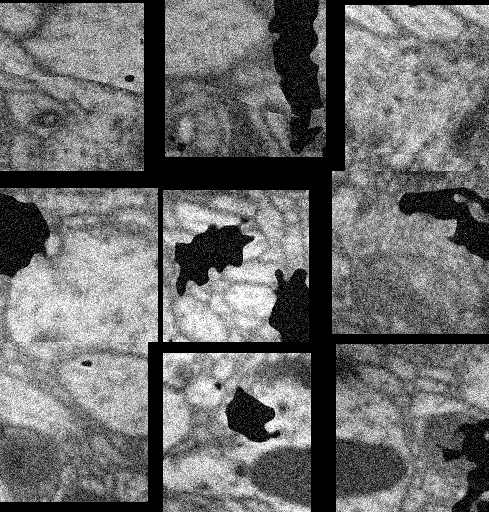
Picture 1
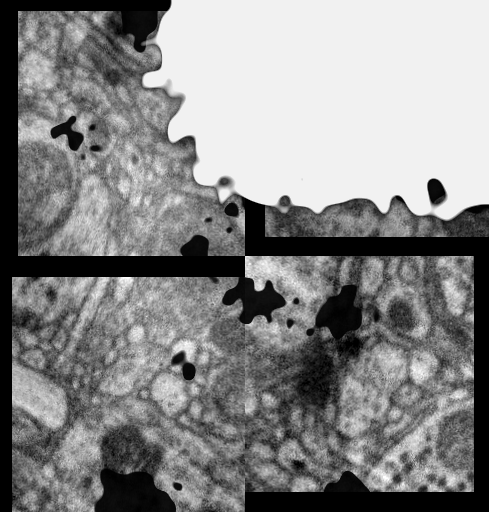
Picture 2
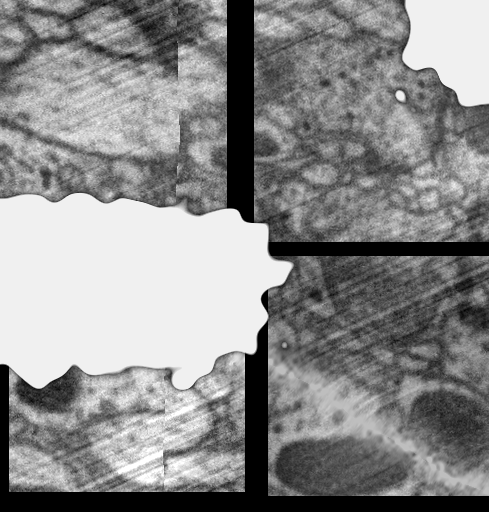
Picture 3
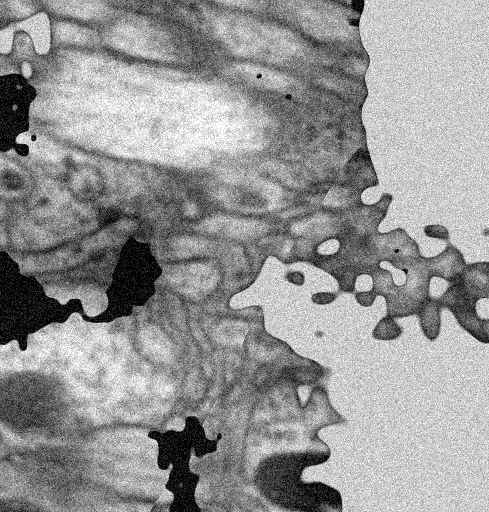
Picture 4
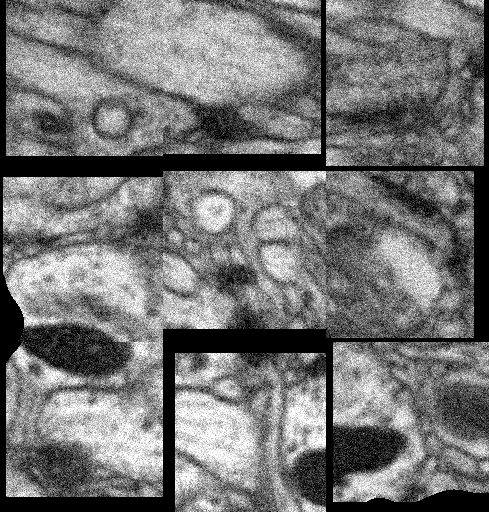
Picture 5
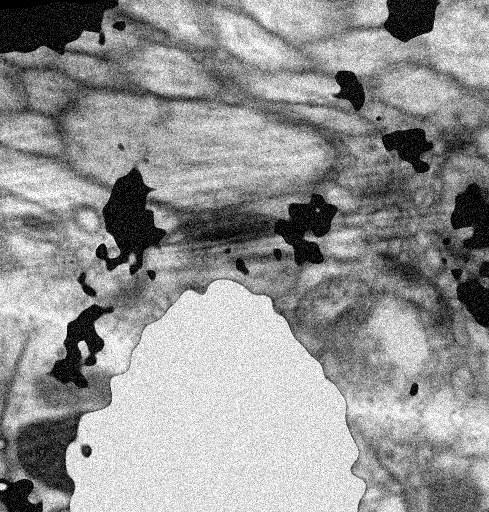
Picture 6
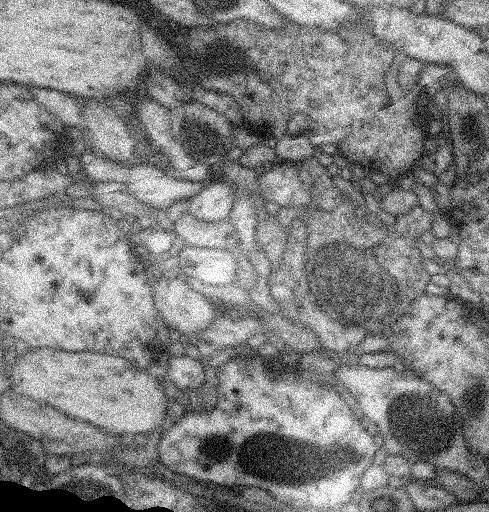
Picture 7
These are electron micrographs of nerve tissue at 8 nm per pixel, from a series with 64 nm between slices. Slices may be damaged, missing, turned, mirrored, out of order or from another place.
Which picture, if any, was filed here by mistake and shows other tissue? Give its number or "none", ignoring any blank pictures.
2

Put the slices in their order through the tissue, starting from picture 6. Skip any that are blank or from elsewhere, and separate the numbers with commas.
6, 5, 4, 3, 1, 7

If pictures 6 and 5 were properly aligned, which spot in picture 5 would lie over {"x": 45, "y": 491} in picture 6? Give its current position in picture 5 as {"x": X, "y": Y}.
{"x": 46, "y": 369}

